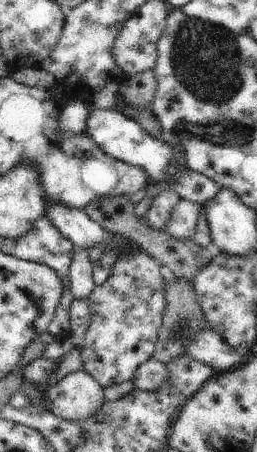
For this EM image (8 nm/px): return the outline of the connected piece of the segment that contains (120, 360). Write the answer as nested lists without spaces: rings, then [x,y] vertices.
[[[128,246],[120,253],[112,266],[112,274],[104,284],[95,285],[90,294],[90,326],[84,336],[84,346],[81,348],[83,368],[102,388],[112,384],[121,384],[134,378],[134,372],[153,357],[158,342],[159,328],[162,324],[163,312],[166,308],[166,279],[162,276],[162,265],[144,250]]]

